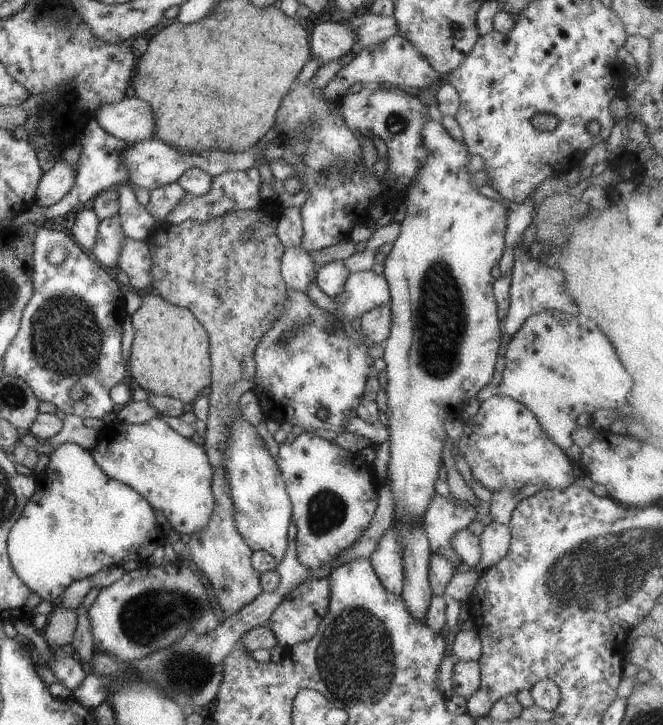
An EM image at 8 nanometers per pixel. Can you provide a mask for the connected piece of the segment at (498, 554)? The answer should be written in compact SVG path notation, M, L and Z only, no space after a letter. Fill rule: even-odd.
M488 524L478 536L479 548L481 548L481 560L472 566L477 572L482 573L484 569L491 568L507 554L510 543L510 532L506 524Z

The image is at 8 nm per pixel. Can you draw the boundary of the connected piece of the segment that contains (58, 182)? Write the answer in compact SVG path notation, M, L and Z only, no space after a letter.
M58 155L59 162L52 162L40 176L34 192L33 204L47 208L65 196L74 184L75 161L70 162Z

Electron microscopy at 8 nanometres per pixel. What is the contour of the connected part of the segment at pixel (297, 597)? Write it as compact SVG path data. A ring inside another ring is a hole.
M327 576L303 580L286 593L280 603L273 609L266 622L263 624L275 635L276 644L282 648L289 648L311 638L319 626L319 620L325 616L329 606L329 580Z

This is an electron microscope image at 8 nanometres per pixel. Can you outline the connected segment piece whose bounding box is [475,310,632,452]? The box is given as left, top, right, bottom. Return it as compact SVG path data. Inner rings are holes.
M541 311L523 320L518 326L517 332L508 340L504 354L504 368L501 380L498 384L488 382L475 392L475 399L479 402L487 400L493 395L503 395L525 405L527 410L535 416L541 430L559 445L559 450L565 450L571 446L571 432L579 426L577 416L582 412L595 412L595 409L617 409L630 401L631 378L627 378L623 364L615 352L613 346L603 332L597 330L595 322L583 315L571 316L559 311Z

